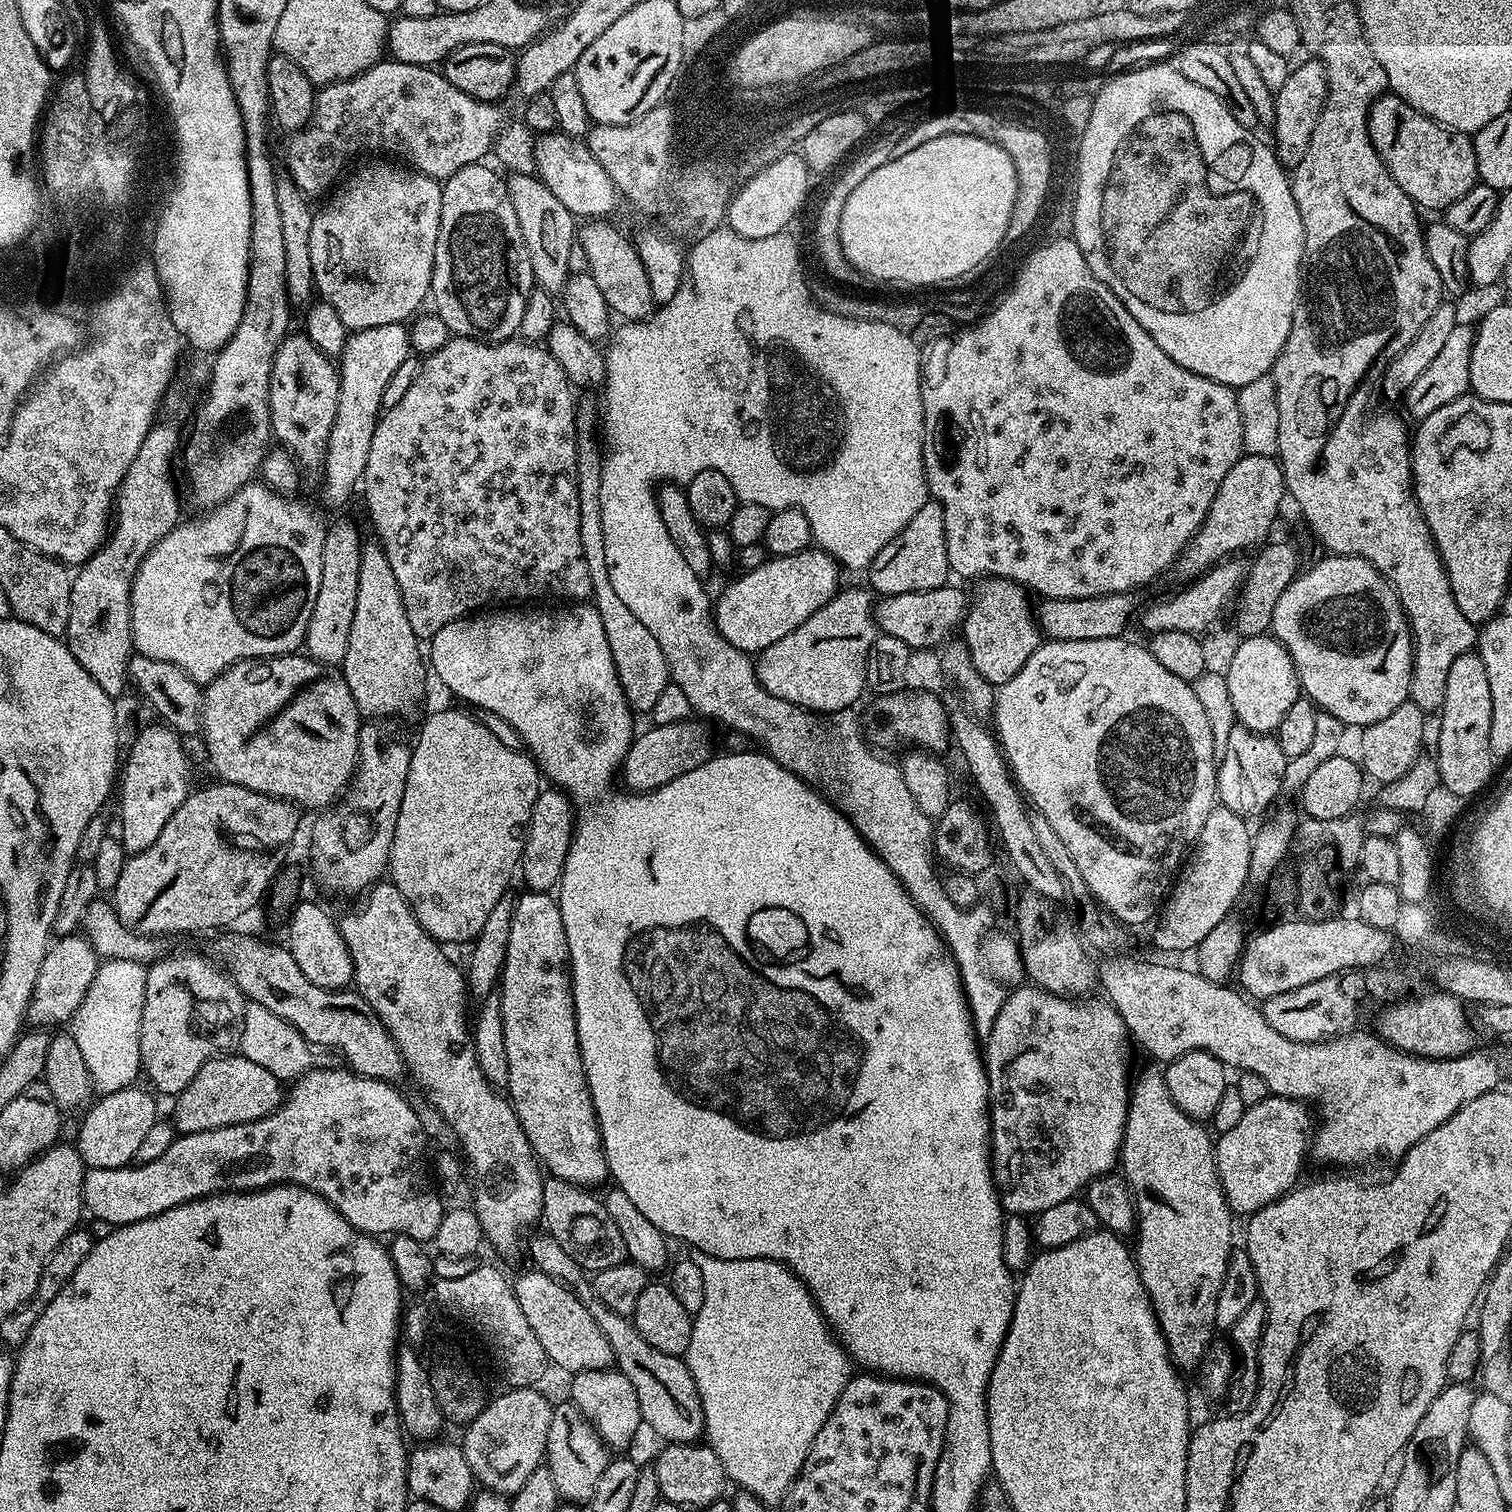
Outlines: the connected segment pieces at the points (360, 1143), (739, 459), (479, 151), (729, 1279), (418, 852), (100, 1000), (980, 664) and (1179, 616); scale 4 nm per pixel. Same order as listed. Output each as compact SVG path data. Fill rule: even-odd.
M317 1066L312 1069L312 1071L307 1072L305 1076L300 1077L299 1080L295 1081L287 1089L286 1095L284 1097L284 1103L280 1105L279 1108L275 1108L271 1114L269 1114L266 1118L262 1118L261 1120L255 1120L254 1122L246 1122L245 1124L239 1124L238 1126L230 1126L229 1128L219 1128L218 1130L210 1130L209 1132L190 1132L187 1134L180 1134L177 1135L176 1141L170 1146L170 1150L166 1150L166 1154L162 1154L162 1158L154 1158L154 1162L146 1162L145 1164L136 1164L135 1166L129 1166L126 1168L88 1168L87 1171L84 1173L84 1181L82 1182L82 1198L84 1199L84 1206L87 1212L87 1215L97 1216L98 1219L101 1220L102 1223L108 1224L104 1226L119 1226L121 1224L133 1224L134 1222L138 1222L139 1220L145 1220L146 1218L150 1218L151 1216L157 1216L158 1214L162 1214L166 1210L170 1210L174 1206L178 1206L179 1204L185 1204L186 1202L190 1202L191 1200L202 1200L206 1196L211 1196L218 1192L254 1192L258 1188L272 1188L275 1184L296 1184L299 1188L308 1188L314 1194L318 1194L320 1197L323 1198L326 1202L330 1202L333 1204L334 1207L338 1210L338 1214L342 1214L342 1218L346 1218L346 1222L349 1224L351 1228L354 1230L358 1230L359 1232L364 1233L365 1236L375 1236L377 1238L384 1238L387 1237L389 1234L399 1234L401 1236L410 1236L415 1240L421 1242L432 1242L435 1241L436 1235L438 1234L439 1223L442 1222L443 1216L446 1211L446 1205L440 1201L440 1196L438 1193L432 1189L432 1180L428 1177L428 1164L430 1168L430 1160L428 1162L427 1158L424 1155L428 1152L428 1147L430 1147L430 1141L428 1139L428 1135L424 1133L424 1127L422 1126L422 1122L418 1122L418 1114L414 1114L414 1110L412 1109L412 1101L406 1095L403 1096L402 1093L396 1089L396 1086L393 1086L387 1080L375 1080L374 1078L370 1078L369 1076L359 1076L356 1072L351 1070L345 1070L343 1067L340 1066Z
M721 226L693 243L686 252L684 281L678 286L678 294L674 294L670 302L659 305L648 319L621 323L616 337L614 332L607 341L602 396L612 396L612 412L648 412L652 420L664 412L664 424L668 424L668 428L676 428L676 432L696 432L692 448L704 444L708 465L726 474L730 486L734 486L743 503L766 506L772 512L787 508L802 510L806 522L810 522L812 539L819 547L829 552L845 569L864 570L878 550L897 536L930 499L928 480L924 477L924 411L920 393L922 348L914 343L909 333L894 326L842 318L821 308L813 293L808 293L804 268L800 265L800 248L795 238L788 235L783 231L768 238L746 238L729 226Z
M381 58L377 64L371 64L366 71L359 72L349 80L335 80L333 84L323 85L317 91L316 105L312 107L308 123L289 135L292 137L288 140L286 172L305 196L323 197L337 183L336 175L343 170L344 163L351 156L359 152L389 152L392 155L389 157L443 182L462 170L462 166L481 163L485 159L484 155L493 151L506 120L500 113L500 107L499 103L479 100L458 90L458 86L450 83L443 71L435 67L423 68L401 60Z
M693 1251L690 1259L698 1270L702 1270L702 1282L706 1290L706 1298L702 1301L702 1310L694 1313L692 1333L690 1334L690 1346L686 1363L690 1374L694 1378L694 1386L698 1390L698 1398L702 1402L702 1414L704 1415L704 1436L708 1447L718 1454L718 1462L722 1462L722 1470L729 1481L737 1484L737 1489L748 1492L754 1498L758 1498L769 1506L779 1506L784 1502L784 1495L794 1482L794 1478L802 1470L802 1462L806 1462L806 1454L810 1454L810 1446L814 1438L818 1438L818 1430L826 1422L830 1410L838 1402L838 1394L846 1386L846 1382L854 1375L854 1361L844 1351L843 1344L834 1335L828 1322L825 1320L820 1307L812 1297L808 1287L797 1278L784 1264L776 1260L763 1260L762 1258L742 1258L741 1260L727 1260L726 1258L714 1258L705 1252Z
M452 708L448 710L438 710L432 713L422 724L418 734L418 740L412 748L410 770L407 771L405 793L402 794L401 809L398 812L397 825L394 826L393 844L389 850L387 871L390 873L390 883L406 898L408 909L418 918L418 922L426 931L433 936L441 945L464 944L476 939L476 935L482 930L486 918L490 918L490 910L494 910L494 905L498 903L498 898L502 898L509 891L508 883L512 880L512 875L516 876L520 858L523 854L523 844L525 832L530 822L531 812L534 810L535 800L542 791L542 774L539 765L531 755L525 751L512 751L506 747L486 726L482 726L480 720L475 716L470 716L460 710Z
M105 959L94 974L94 982L90 982L90 990L86 990L86 998L82 998L82 1006L78 1006L76 1015L70 1021L70 1033L80 1050L86 1070L92 1079L93 1089L103 1094L122 1090L137 1083L136 1075L141 1075L140 1066L140 1027L142 1026L142 1006L146 998L146 974L148 968L138 962L129 960Z
M989 576L977 584L980 585L976 588L976 596L974 592L974 599L964 616L962 640L981 675L991 685L999 686L1026 666L1026 658L1030 658L1042 643L1042 633L1034 615L1034 604L1028 601L1030 596L1024 587L1000 576Z
M1229 558L1223 563L1215 564L1209 572L1204 572L1195 580L1180 586L1184 588L1178 589L1173 596L1164 596L1161 600L1154 601L1145 612L1143 609L1139 613L1138 624L1140 620L1141 626L1148 634L1166 630L1205 634L1204 632L1210 631L1231 608L1233 611L1241 595L1245 575L1246 564L1245 561L1240 561L1240 558Z

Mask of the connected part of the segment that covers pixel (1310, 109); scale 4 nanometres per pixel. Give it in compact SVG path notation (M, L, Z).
M1308 58L1305 64L1300 64L1289 71L1286 82L1274 94L1274 122L1270 125L1270 132L1276 135L1274 151L1285 169L1295 170L1306 158L1306 150L1310 150L1310 138L1314 134L1314 126L1318 126L1318 118L1322 118L1324 103L1328 100L1328 79L1324 73L1324 66L1315 58Z

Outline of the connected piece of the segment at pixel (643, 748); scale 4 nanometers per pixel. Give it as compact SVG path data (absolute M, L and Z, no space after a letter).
M696 718L682 720L678 724L648 726L641 736L639 733L633 739L626 754L622 769L623 787L630 792L652 792L666 786L666 782L674 782L674 778L682 774L690 774L690 770L698 770L698 766L705 764L714 752L712 736L703 726Z

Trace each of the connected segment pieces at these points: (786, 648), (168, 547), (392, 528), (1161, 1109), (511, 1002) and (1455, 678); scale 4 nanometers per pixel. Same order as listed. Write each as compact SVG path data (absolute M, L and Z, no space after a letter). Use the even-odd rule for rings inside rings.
M867 587L848 588L837 591L836 597L822 610L814 610L802 626L790 630L786 638L778 638L774 646L766 646L756 657L756 677L758 682L774 698L782 698L791 704L813 714L833 714L844 709L851 709L852 703L868 688L868 659L874 646L878 629L874 615L874 596Z
M249 482L245 484L244 487L238 489L233 496L226 498L226 502L217 504L214 508L207 509L203 514L196 514L200 516L194 517L193 520L185 519L183 522L177 524L175 528L172 528L170 534L166 534L166 538L162 538L162 542L158 542L150 550L150 554L146 554L146 558L138 566L136 577L132 583L132 593L130 594L130 606L132 607L130 610L130 622L132 623L133 649L135 649L139 655L145 656L146 658L158 658L158 662L170 662L174 666L178 666L189 678L201 686L206 686L214 678L221 676L231 664L237 664L240 660L286 656L295 653L304 643L306 626L310 626L310 614L314 614L314 602L318 599L318 582L322 582L322 546L324 545L324 533L326 531L325 525L323 523L320 525L319 518L312 513L311 506L303 504L302 501L296 499L300 498L284 496L281 492L276 492L274 489L266 487L262 482Z
M453 335L453 336L452 336L452 337L451 337L451 338L450 338L450 339L449 339L449 340L447 340L447 341L446 341L446 342L445 342L445 345L444 345L444 346L442 346L442 348L441 348L441 349L439 349L439 350L438 350L438 351L437 351L437 352L434 352L434 353L430 353L430 354L428 354L428 355L425 355L425 356L424 356L424 357L423 357L423 360L422 360L422 363L421 363L421 365L420 365L420 369L419 369L419 370L418 370L418 378L414 378L414 382L413 382L413 384L412 384L412 385L411 385L411 386L410 386L410 390L406 390L406 394L405 394L405 395L404 395L404 396L403 396L403 397L402 397L402 399L400 399L400 400L399 400L399 401L398 401L398 406L393 406L393 407L391 407L391 408L390 408L390 409L383 409L383 412L382 412L382 415L381 415L381 417L380 417L380 420L379 420L379 421L378 421L378 422L377 422L377 424L376 424L376 429L375 429L375 430L374 430L374 439L372 439L372 441L371 441L371 442L370 442L370 458L366 458L366 470L365 470L365 471L364 471L364 479L363 479L363 481L362 481L362 492L363 492L363 488L364 488L364 498L365 498L365 500L366 500L366 501L367 501L367 502L368 502L368 514L369 514L369 516L370 516L370 517L371 517L371 518L372 518L372 524L373 524L373 526L374 526L374 527L376 527L376 536L377 536L377 537L376 537L376 536L375 536L375 539L376 539L376 540L377 540L377 541L378 541L378 543L379 543L379 546L380 546L380 548L381 548L381 549L382 549L382 551L384 551L384 553L385 553L385 554L386 554L386 560L387 560L387 561L388 561L388 562L390 562L390 570L394 570L394 579L395 579L395 580L397 580L397 581L398 581L398 590L399 590L399 591L400 591L400 593L401 593L401 594L402 594L402 606L403 606L403 607L404 607L404 609L405 609L405 610L406 610L406 618L410 618L410 630L414 630L414 634L415 634L415 635L416 635L416 637L418 637L418 638L419 638L419 639L420 639L420 640L421 640L421 641L424 641L424 642L428 642L428 641L431 641L431 638L432 638L432 636L433 636L433 635L434 635L434 634L438 634L438 630L442 630L442 626L446 626L446 625L447 625L447 624L449 624L449 623L450 623L450 622L454 622L454 621L455 621L455 620L459 620L459 619L460 619L460 617L461 617L461 616L467 616L467 615L469 615L469 614L476 614L476 613L479 613L479 612L480 612L480 611L481 611L481 610L488 610L488 609L491 609L491 608L492 608L492 607L493 607L493 606L516 606L516 605L519 605L519 604L516 604L516 603L518 603L518 602L519 602L519 600L540 600L540 601L536 601L536 602L544 602L544 601L547 601L547 600L544 600L544 599L546 599L546 598L547 598L547 596L549 596L549 598L550 598L550 599L552 599L552 600L549 600L549 601L552 601L552 602L584 602L584 601L587 601L587 600L588 600L588 599L589 599L589 597L591 597L591 594L592 594L592 583L591 583L591 582L590 582L590 570L586 570L586 558L582 558L582 537L581 537L581 536L579 536L579 534L578 534L578 526L579 526L579 525L580 525L580 523L579 523L579 522L578 522L578 486L577 486L577 485L576 485L576 401L577 401L577 397L576 397L576 396L575 396L575 395L573 395L573 396L572 396L572 391L574 391L574 385L573 385L573 383L572 383L572 381L571 381L571 380L569 380L569 378L568 378L568 375L567 375L567 374L565 374L565 372L564 372L564 371L563 371L563 370L562 370L562 366L558 366L558 362L557 362L557 361L556 361L556 360L555 360L555 359L554 359L554 358L553 358L553 357L552 357L552 355L550 355L550 354L549 354L549 353L548 353L548 349L547 349L547 347L544 347L544 346L541 346L541 345L540 345L540 344L539 344L539 343L536 343L536 342L529 342L529 341L527 341L527 340L525 340L525 339L523 339L523 338L513 338L513 339L511 339L511 340L503 340L503 341L502 341L502 342L498 342L498 343L497 343L497 344L489 344L489 343L488 343L488 341L486 341L486 340L472 340L472 339L471 339L471 338L469 338L469 336L457 336L457 335Z
M1148 1068L1137 1080L1135 1077L1128 1097L1128 1117L1124 1127L1124 1141L1120 1147L1118 1164L1121 1169L1124 1167L1122 1175L1128 1181L1128 1186L1132 1189L1132 1198L1136 1201L1136 1219L1138 1221L1134 1233L1134 1241L1136 1240L1136 1244L1134 1243L1136 1268L1140 1272L1140 1280L1144 1283L1144 1289L1148 1292L1152 1309L1156 1311L1156 1320L1160 1323L1160 1329L1164 1332L1172 1362L1180 1370L1185 1370L1184 1368L1199 1369L1201 1361L1213 1343L1212 1332L1217 1331L1214 1310L1218 1310L1218 1290L1222 1286L1222 1278L1226 1278L1228 1259L1232 1257L1234 1251L1234 1245L1232 1245L1232 1219L1234 1219L1234 1213L1229 1208L1220 1185L1218 1170L1216 1169L1214 1140L1213 1137L1208 1137L1207 1131L1209 1132L1209 1129L1201 1121L1193 1120L1191 1116L1187 1116L1174 1102L1168 1084L1164 1081L1164 1072L1161 1069Z
M529 890L522 892L516 896L514 918L510 922L508 953L498 985L509 1063L506 1092L541 1165L555 1179L593 1186L592 1184L602 1183L604 1179L607 1181L610 1173L608 1158L604 1153L604 1139L600 1137L600 1124L596 1121L596 1111L592 1105L592 1095L580 1053L566 926L562 926L560 905L555 895Z
M1473 650L1454 658L1446 676L1446 691L1439 716L1440 728L1438 740L1434 742L1434 752L1482 752L1489 748L1493 702L1486 666L1477 651Z

